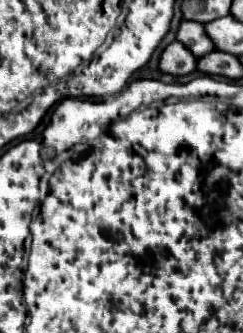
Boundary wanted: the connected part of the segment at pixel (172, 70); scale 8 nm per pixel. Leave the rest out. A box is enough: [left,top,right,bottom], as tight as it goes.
[159,42,197,76]

